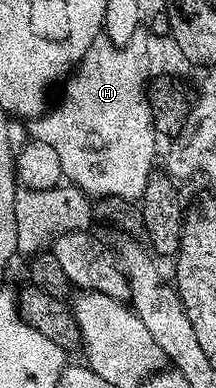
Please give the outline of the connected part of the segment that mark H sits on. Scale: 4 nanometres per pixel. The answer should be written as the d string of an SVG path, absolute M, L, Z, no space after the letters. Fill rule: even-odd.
M95 40L73 73L65 79L66 91L62 94L62 103L55 110L54 107L47 109L42 117L29 123L31 139L47 142L56 148L63 179L95 199L116 196L137 203L150 175L156 170L154 153L158 150L159 139L156 137L152 108L146 95L148 75L151 73L150 58L132 49L119 48L107 40Z

